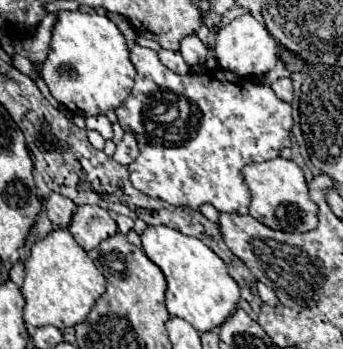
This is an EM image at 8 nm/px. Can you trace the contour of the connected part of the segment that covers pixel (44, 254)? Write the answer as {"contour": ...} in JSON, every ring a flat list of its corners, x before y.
{"contour":[[57,229,33,243,25,261,25,281,21,293,25,297,23,319,27,325,53,325,63,331,85,321,95,301,105,293,105,279,89,259,87,251,71,237,71,233]]}

